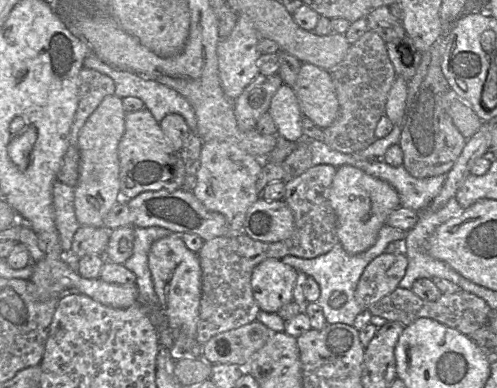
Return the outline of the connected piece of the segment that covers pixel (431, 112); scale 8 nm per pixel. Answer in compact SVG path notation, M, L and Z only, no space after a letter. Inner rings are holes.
M447 36L437 39L430 49L428 71L411 100L406 100L405 123L399 140L403 152L403 166L415 178L428 178L447 174L462 152L466 139L454 125L444 107L444 95L450 88L441 64L446 51Z

